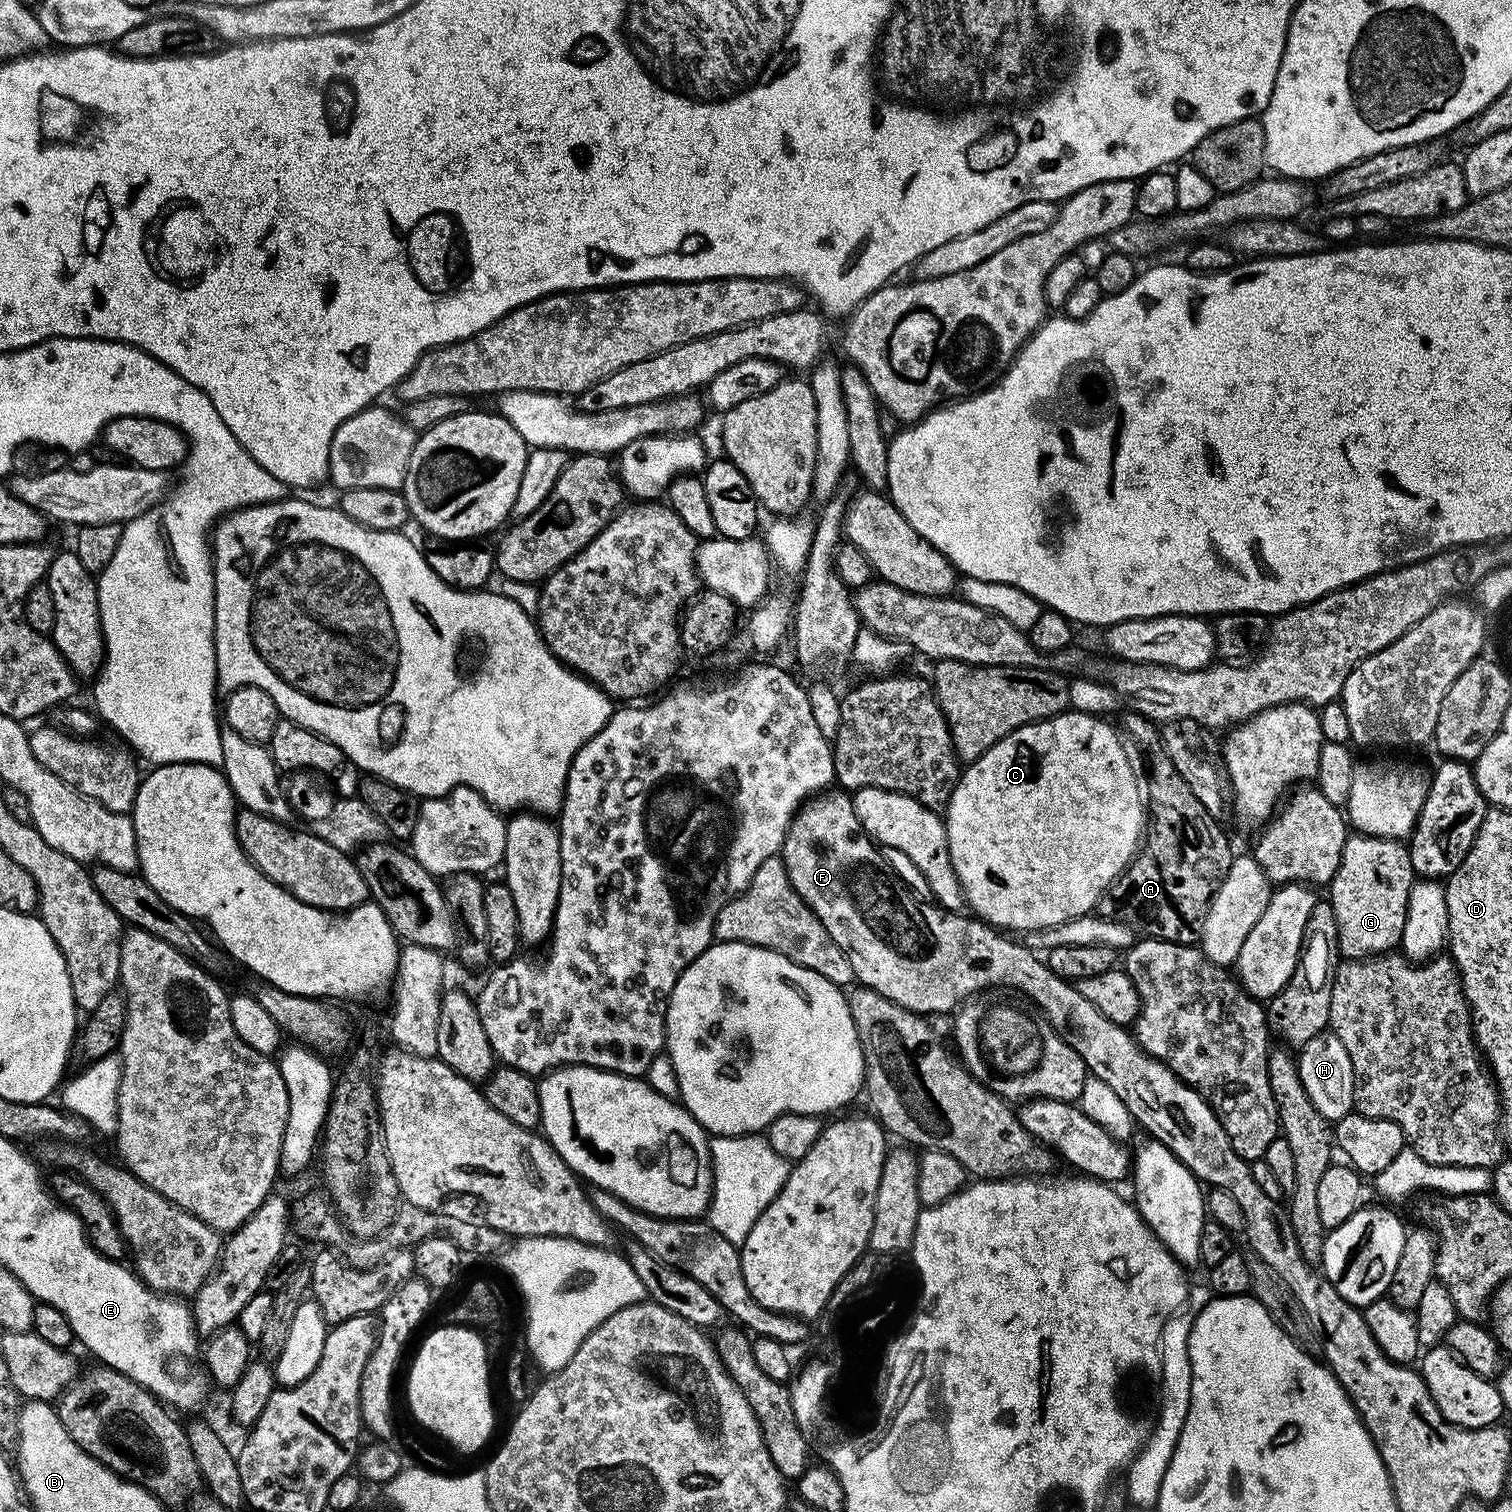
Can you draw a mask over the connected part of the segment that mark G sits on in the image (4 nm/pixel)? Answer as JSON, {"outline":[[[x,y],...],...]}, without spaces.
{"outline":[[[1359,834],[1349,835],[1348,841],[1342,846],[1342,860],[1338,862],[1338,872],[1334,874],[1334,878],[1330,885],[1330,891],[1332,891],[1330,903],[1334,910],[1336,925],[1338,926],[1338,934],[1336,935],[1335,943],[1338,945],[1339,955],[1350,960],[1362,960],[1377,954],[1391,953],[1393,949],[1399,945],[1400,939],[1402,938],[1403,926],[1406,921],[1408,892],[1411,890],[1413,883],[1414,873],[1410,866],[1410,854],[1408,853],[1407,847],[1405,847],[1401,841],[1387,840],[1386,838],[1378,838],[1377,836],[1362,836]]]}

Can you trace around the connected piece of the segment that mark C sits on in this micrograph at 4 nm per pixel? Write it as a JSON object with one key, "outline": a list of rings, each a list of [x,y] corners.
{"outline":[[[1062,712],[1059,716],[1051,716],[1049,720],[1040,720],[1037,724],[1016,728],[961,771],[960,781],[956,784],[946,809],[950,862],[964,891],[967,907],[972,907],[971,911],[993,928],[1007,930],[1012,934],[1023,934],[1046,926],[1058,926],[1076,916],[1089,915],[1099,905],[1100,896],[1137,855],[1146,832],[1146,804],[1142,799],[1141,785],[1140,788],[1136,785],[1136,772],[1128,761],[1128,752],[1120,745],[1121,733],[1116,733],[1108,722],[1107,719],[1085,712]]]}

